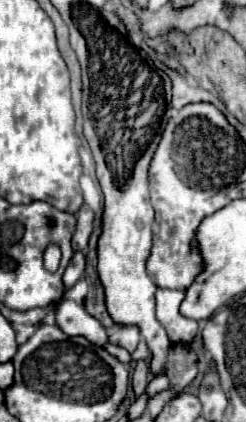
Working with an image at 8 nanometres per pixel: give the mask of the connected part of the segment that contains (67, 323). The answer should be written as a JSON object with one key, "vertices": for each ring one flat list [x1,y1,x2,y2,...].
{"vertices":[[62,298,58,302,56,310,54,310,54,320,56,320,58,328,66,336,84,336,88,342,104,346,120,362,124,362,124,364,130,362,130,354,124,348,120,348,120,346,112,346,108,342,108,338,106,338,104,326,94,316,90,316,88,312,84,312,84,308,80,304,76,304,74,300]]}

